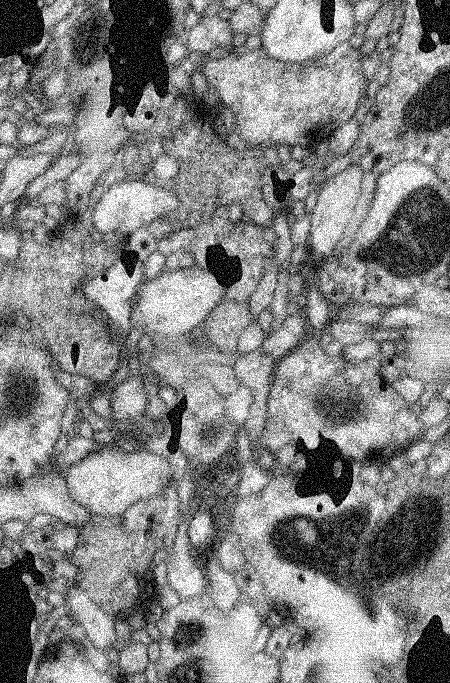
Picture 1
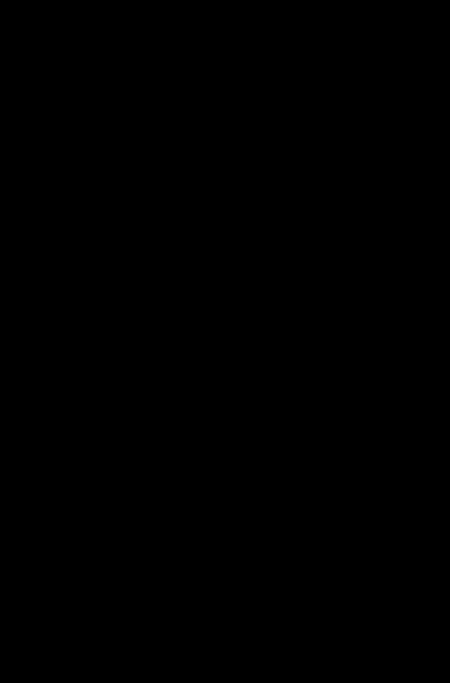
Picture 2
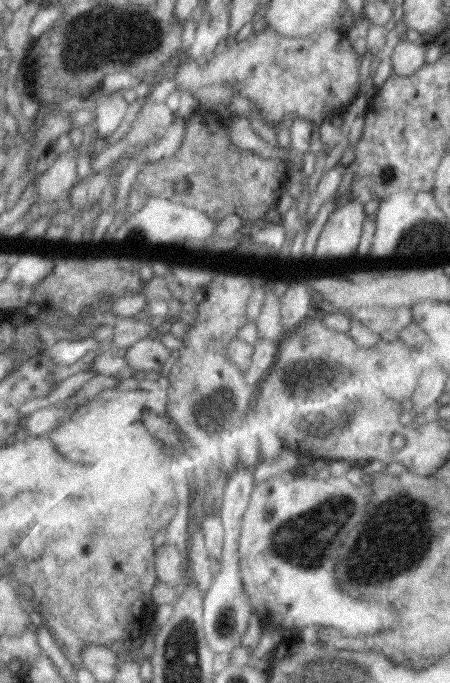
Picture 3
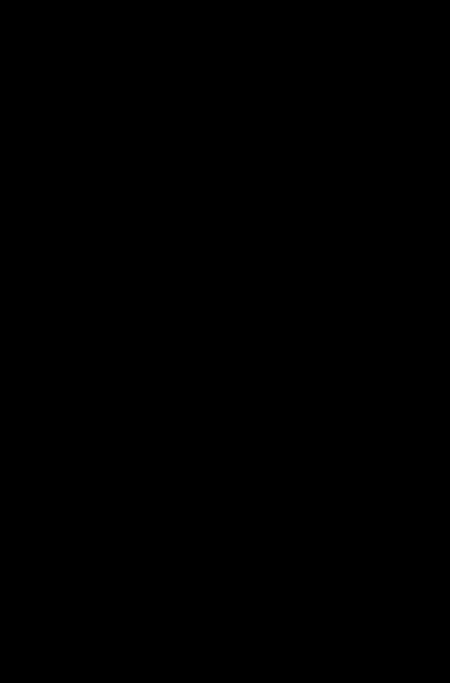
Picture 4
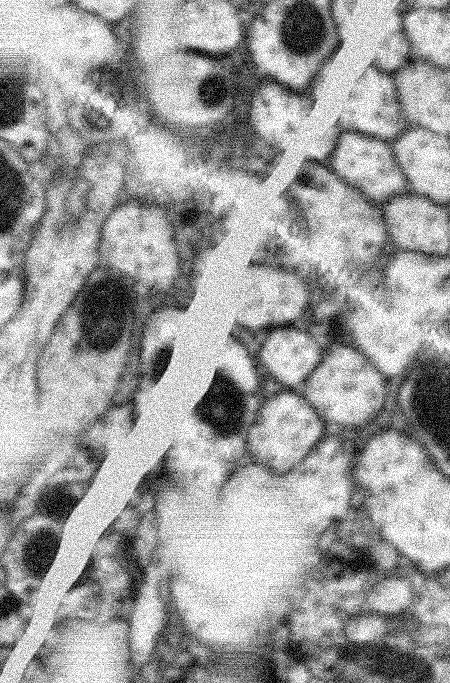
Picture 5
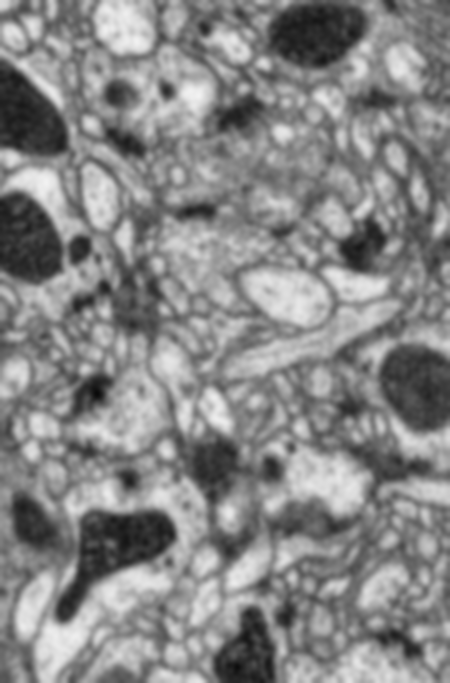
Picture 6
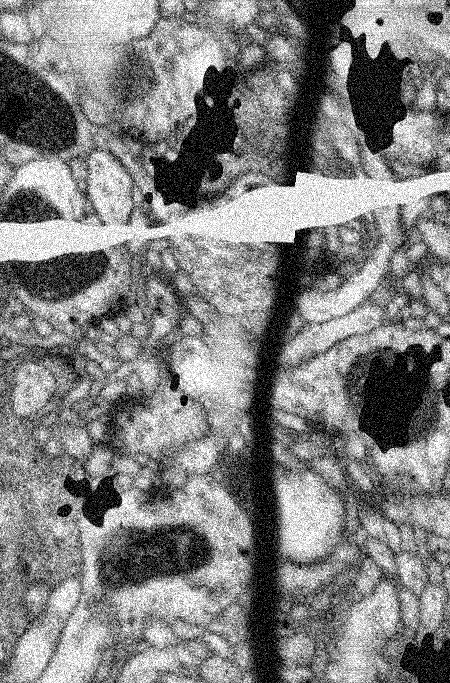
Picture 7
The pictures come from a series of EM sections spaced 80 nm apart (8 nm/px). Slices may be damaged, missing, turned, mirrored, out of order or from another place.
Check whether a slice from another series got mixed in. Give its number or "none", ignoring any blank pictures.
5

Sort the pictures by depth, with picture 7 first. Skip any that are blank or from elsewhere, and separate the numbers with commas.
7, 6, 1, 3

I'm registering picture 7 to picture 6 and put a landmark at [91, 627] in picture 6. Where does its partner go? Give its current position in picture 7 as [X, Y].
[110, 650]

